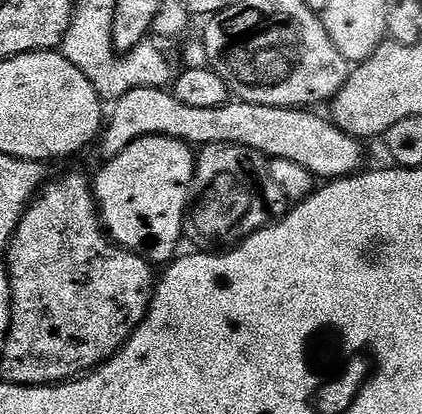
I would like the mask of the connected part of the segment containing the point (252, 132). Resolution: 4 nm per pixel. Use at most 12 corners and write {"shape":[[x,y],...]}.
{"shape":[[137,87],[114,104],[103,156],[167,135],[296,161],[322,181],[363,170],[363,144],[314,109],[184,105]]}

